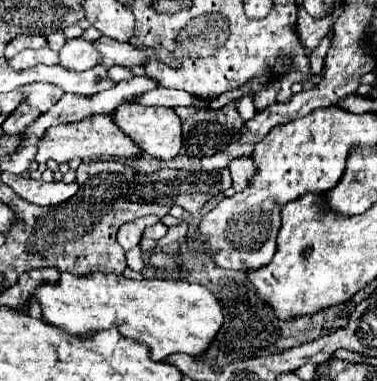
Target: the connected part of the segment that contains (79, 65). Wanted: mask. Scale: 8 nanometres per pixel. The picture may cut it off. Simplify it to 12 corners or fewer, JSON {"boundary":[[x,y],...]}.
{"boundary":[[68,39],[58,65],[84,71],[96,65],[96,49],[82,39]]}

